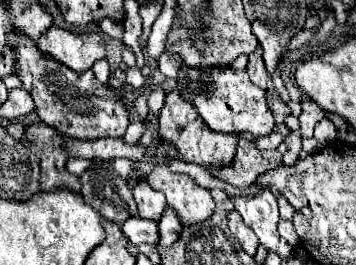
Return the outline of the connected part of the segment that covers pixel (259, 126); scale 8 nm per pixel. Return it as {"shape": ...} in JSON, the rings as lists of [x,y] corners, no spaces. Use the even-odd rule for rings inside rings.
{"shape":[[[191,68],[187,72],[189,88],[195,96],[193,104],[197,108],[197,112],[201,114],[203,122],[213,130],[213,132],[221,132],[221,134],[241,134],[247,132],[253,138],[261,138],[261,136],[269,136],[275,128],[275,116],[267,104],[265,92],[257,86],[253,86],[253,82],[249,80],[247,72],[235,72],[231,68],[225,70],[211,70],[209,74],[203,74],[201,68]],[[207,82],[211,82],[215,86],[215,92],[211,96],[207,96]]]}

